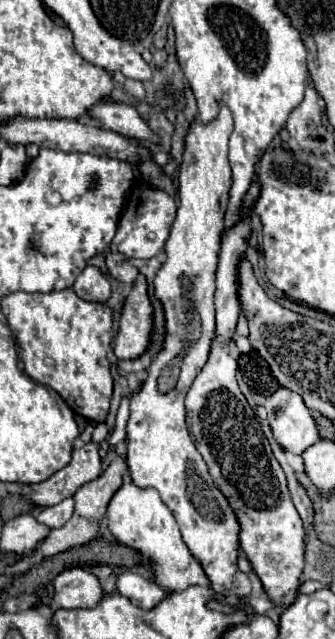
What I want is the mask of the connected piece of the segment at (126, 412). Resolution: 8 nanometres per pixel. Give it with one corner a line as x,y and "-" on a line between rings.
128,398
122,400
120,404
120,410
118,410
118,416
116,416
116,426
110,434
110,446
114,448
120,440
126,438
126,422
128,422
128,416
130,416
130,408
128,408

